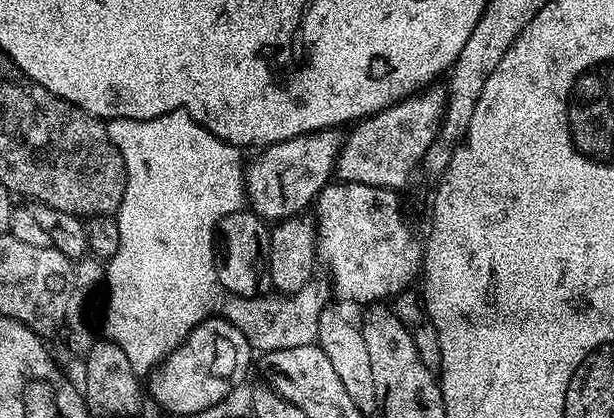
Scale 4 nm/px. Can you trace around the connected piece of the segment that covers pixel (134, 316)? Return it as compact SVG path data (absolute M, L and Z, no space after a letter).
M181 110L169 112L163 116L157 116L156 118L148 118L147 120L129 120L128 118L108 120L105 121L105 126L108 138L112 138L112 142L120 150L120 154L124 158L124 166L126 167L126 189L124 190L124 198L120 202L116 213L120 230L119 249L116 250L114 256L111 257L105 265L105 335L114 344L118 344L120 350L124 350L124 354L128 354L128 362L132 362L132 370L136 370L140 374L149 374L166 359L168 354L172 354L172 350L176 350L186 341L190 331L192 331L197 324L203 324L203 322L205 322L211 313L213 313L210 311L212 311L214 307L214 311L219 307L220 296L218 300L219 283L218 262L216 259L216 233L218 224L225 216L233 212L243 211L244 205L247 203L246 169L244 167L244 159L242 160L244 152L238 145L230 144L227 140L222 140L216 134L209 132L209 130L198 123L194 117L189 116L187 112Z

